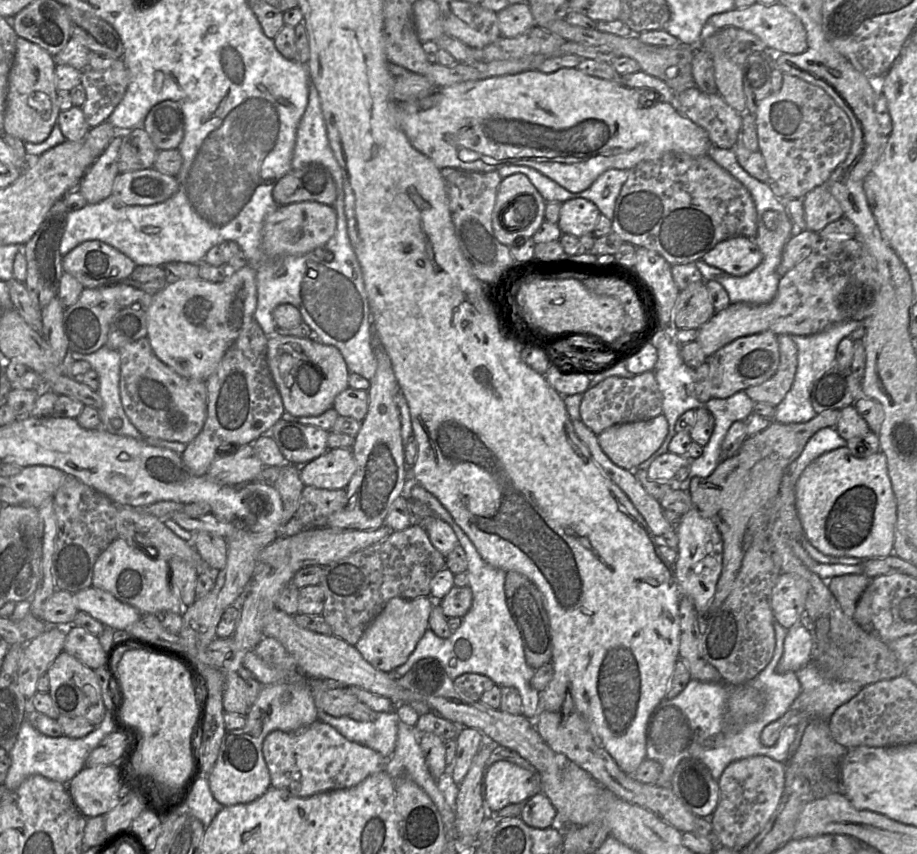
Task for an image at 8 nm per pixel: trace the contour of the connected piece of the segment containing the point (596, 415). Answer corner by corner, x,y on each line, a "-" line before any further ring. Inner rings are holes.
653,371
632,378
611,376
588,389
580,404
581,421
596,435
623,423
645,421
662,414
662,394

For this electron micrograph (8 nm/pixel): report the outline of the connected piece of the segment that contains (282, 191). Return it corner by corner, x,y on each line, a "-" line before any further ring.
309,163
283,176
274,186
272,196
276,206
305,201
332,206
337,192
329,170
321,164

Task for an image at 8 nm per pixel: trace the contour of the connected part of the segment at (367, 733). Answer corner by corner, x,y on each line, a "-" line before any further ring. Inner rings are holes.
317,709
317,716
347,740
374,750
385,759
394,752
399,719
395,711
379,712
372,721
356,721
348,716
333,717
322,709

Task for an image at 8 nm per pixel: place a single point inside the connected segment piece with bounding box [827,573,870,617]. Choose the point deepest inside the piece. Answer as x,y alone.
847,589

